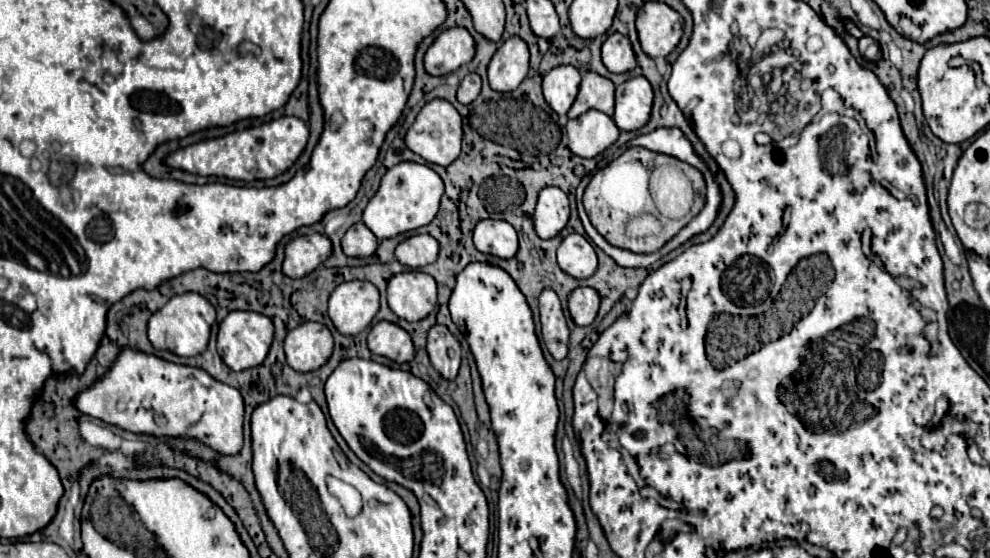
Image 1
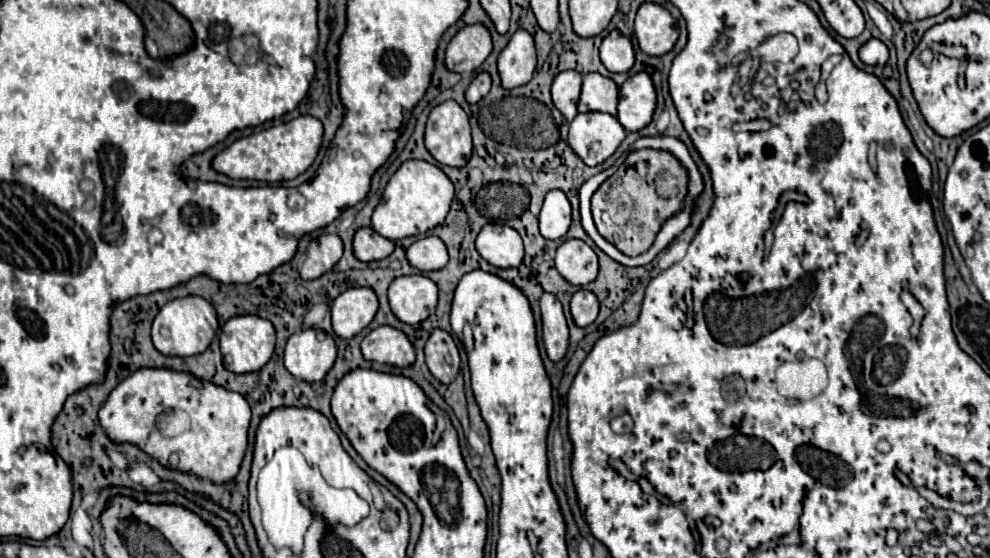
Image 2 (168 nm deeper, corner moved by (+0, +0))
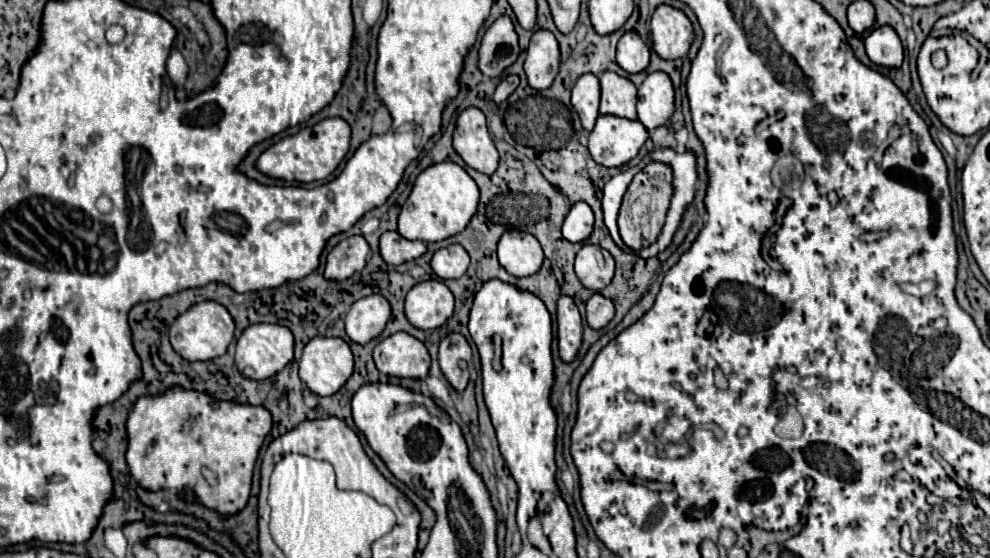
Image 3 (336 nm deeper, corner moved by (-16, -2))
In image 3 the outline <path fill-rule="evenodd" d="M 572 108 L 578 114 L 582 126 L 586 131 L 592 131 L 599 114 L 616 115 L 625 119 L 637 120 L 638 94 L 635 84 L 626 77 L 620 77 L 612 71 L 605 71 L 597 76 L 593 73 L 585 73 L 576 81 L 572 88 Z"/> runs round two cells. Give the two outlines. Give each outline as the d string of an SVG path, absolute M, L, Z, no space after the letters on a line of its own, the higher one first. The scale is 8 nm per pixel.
M605 71L599 76L599 83L601 85L599 114L637 120L637 88L630 79L620 77L612 71Z
M585 73L576 81L572 88L572 108L578 114L582 126L586 131L592 131L599 117L599 102L601 85L599 76Z

